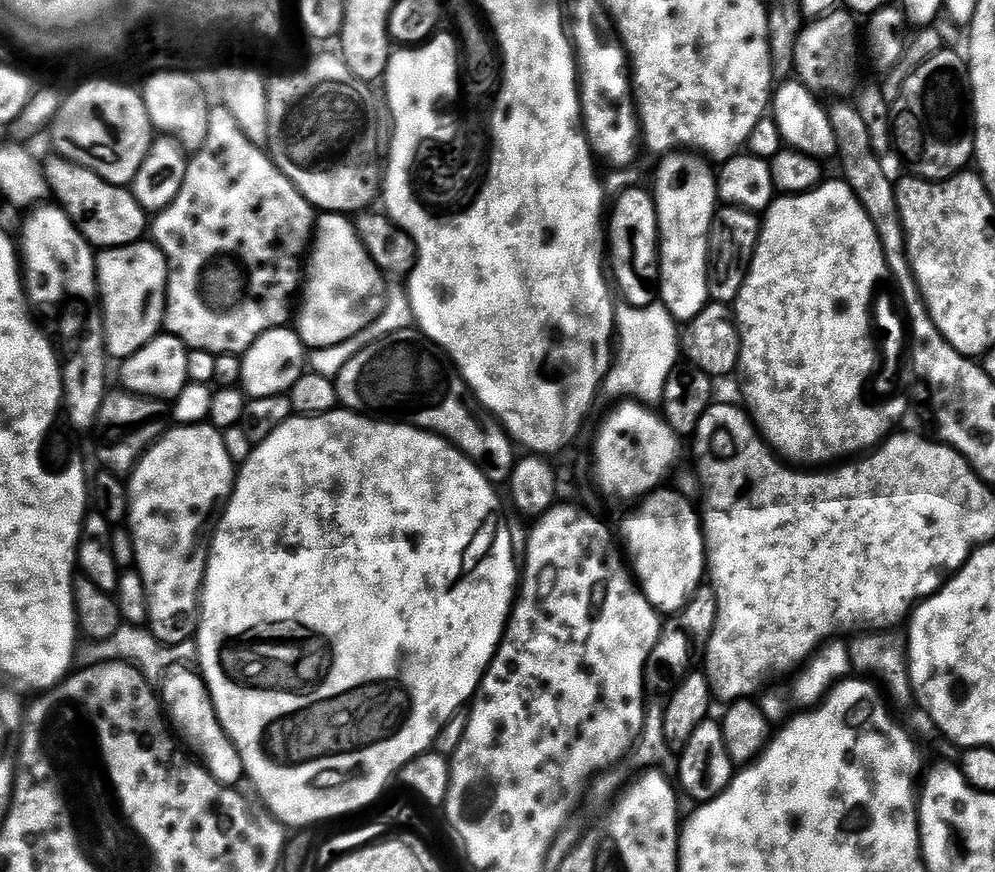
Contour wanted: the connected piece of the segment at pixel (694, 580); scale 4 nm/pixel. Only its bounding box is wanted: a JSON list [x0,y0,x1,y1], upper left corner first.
[624,487,706,614]

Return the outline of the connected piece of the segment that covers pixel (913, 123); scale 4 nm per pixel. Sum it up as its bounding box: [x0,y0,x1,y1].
[892,50,976,180]

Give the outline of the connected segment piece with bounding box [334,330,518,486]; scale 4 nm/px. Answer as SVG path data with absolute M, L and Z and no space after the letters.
M419 331L392 333L374 341L346 362L341 372L335 376L334 383L336 399L347 411L397 424L409 424L423 432L433 432L435 436L440 436L454 445L466 459L475 462L493 486L507 485L508 479L512 477L512 467L518 459L512 437L504 431L491 412L480 407L479 400L472 395L468 385L441 359L437 349Z

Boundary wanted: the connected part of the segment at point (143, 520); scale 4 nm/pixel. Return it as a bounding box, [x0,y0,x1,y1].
[127,423,237,644]

